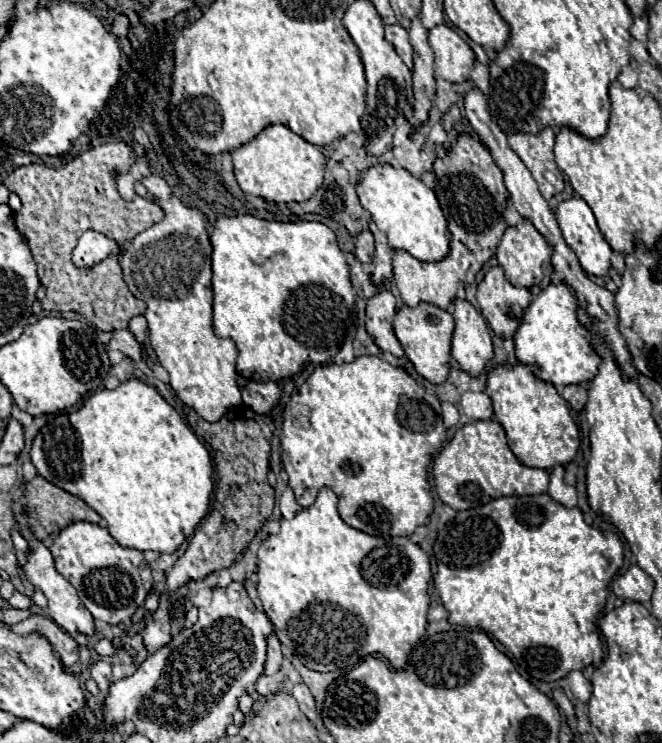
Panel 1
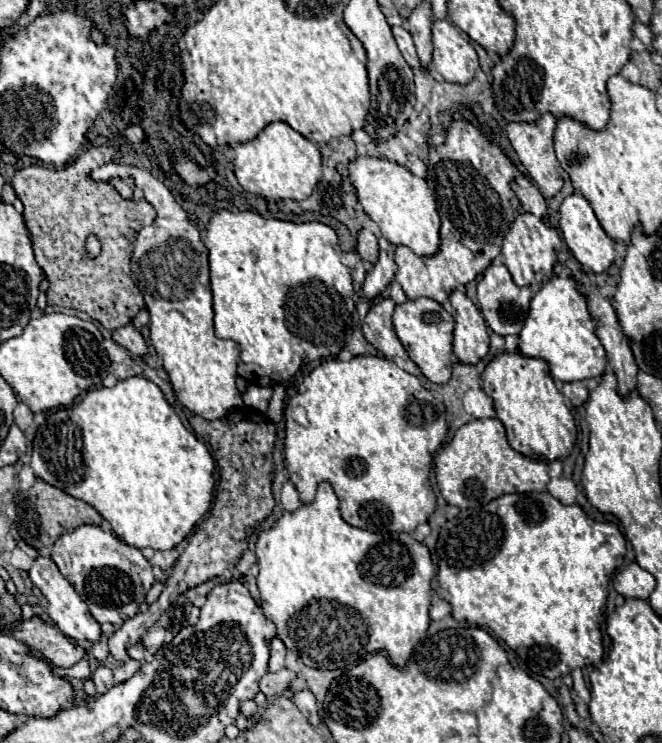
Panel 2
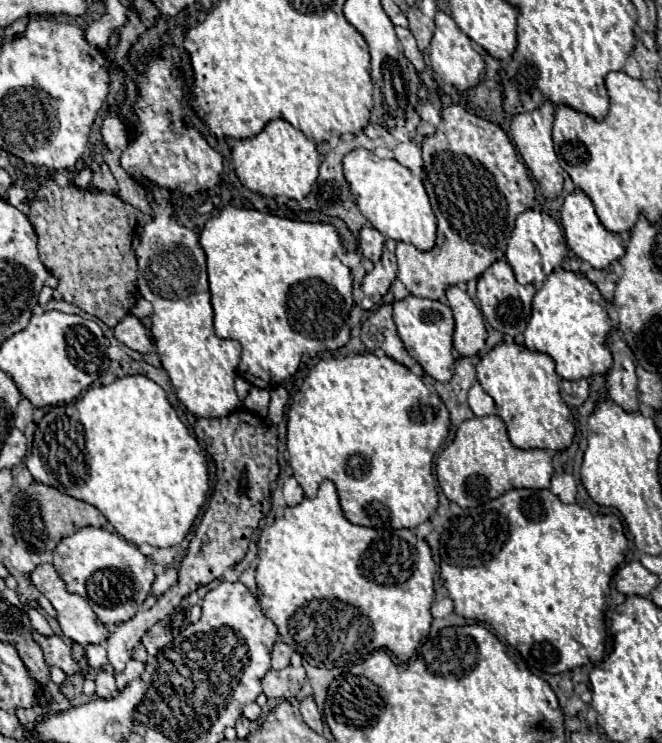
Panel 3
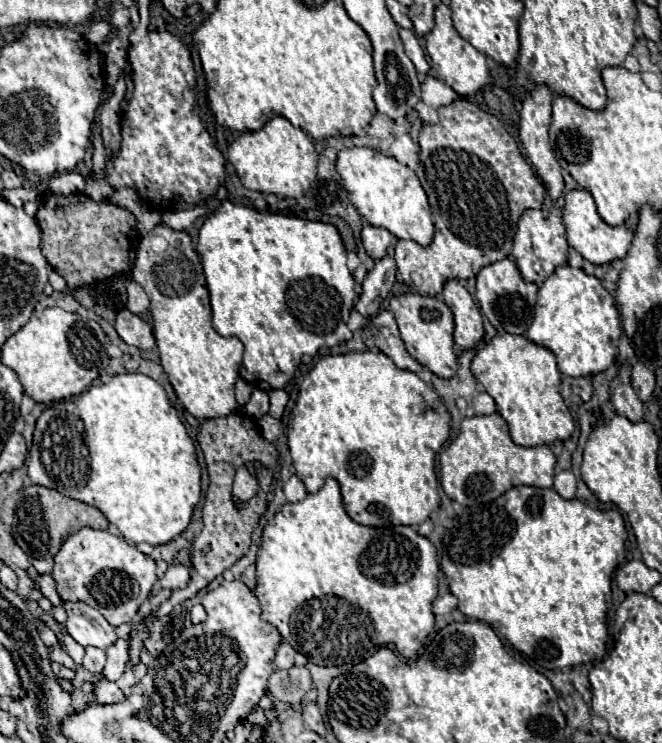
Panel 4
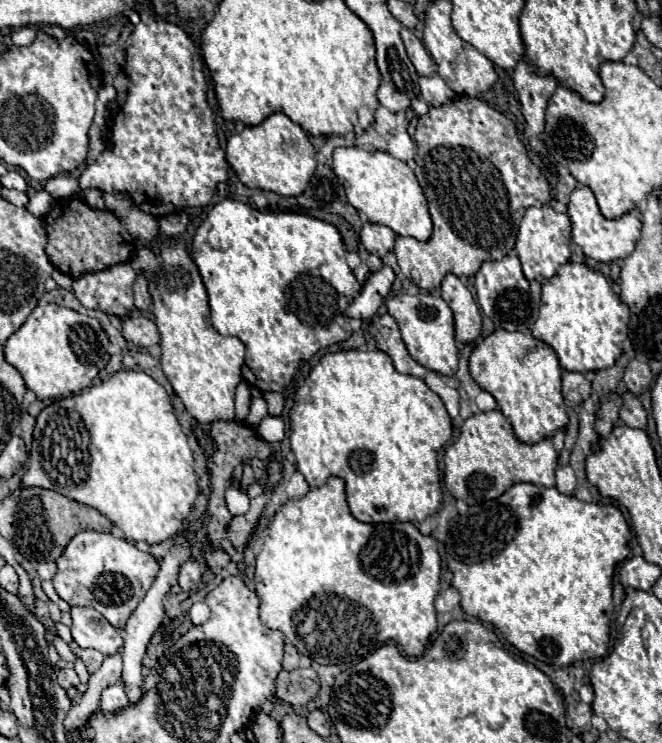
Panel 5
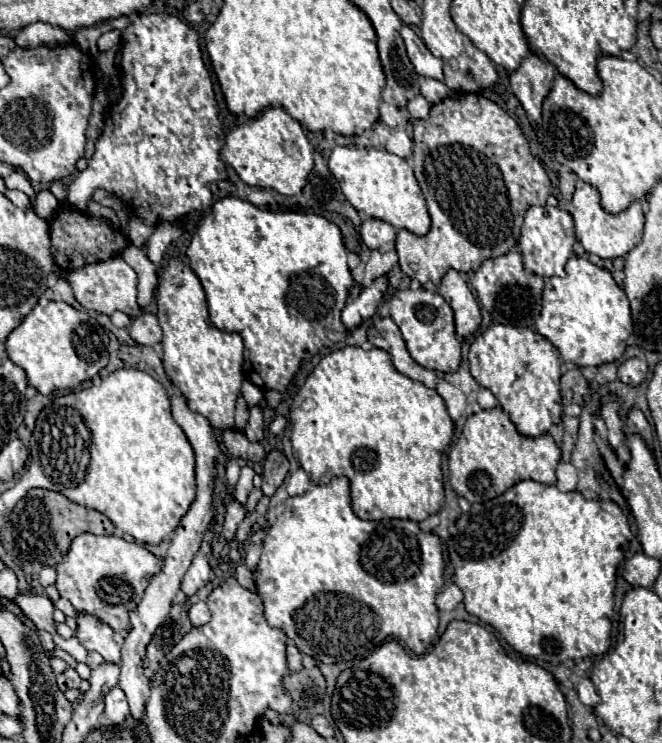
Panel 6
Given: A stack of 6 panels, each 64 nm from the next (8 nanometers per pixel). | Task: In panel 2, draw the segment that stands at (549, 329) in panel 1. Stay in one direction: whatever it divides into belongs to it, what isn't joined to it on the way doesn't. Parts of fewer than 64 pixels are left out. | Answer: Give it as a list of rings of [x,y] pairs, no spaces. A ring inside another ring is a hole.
[[[550,278],[532,298],[528,318],[518,334],[518,352],[528,358],[546,360],[550,376],[558,382],[576,382],[598,378],[606,370],[606,352],[596,336],[596,324],[588,316],[584,296],[576,292],[572,278]]]

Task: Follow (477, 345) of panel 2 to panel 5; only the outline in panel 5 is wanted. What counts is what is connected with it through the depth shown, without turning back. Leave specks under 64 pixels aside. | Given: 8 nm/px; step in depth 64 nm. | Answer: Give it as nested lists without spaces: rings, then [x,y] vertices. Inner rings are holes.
[[[448,274],[442,282],[440,294],[454,312],[456,340],[462,344],[474,342],[482,332],[482,316],[470,290],[460,282],[458,276]]]

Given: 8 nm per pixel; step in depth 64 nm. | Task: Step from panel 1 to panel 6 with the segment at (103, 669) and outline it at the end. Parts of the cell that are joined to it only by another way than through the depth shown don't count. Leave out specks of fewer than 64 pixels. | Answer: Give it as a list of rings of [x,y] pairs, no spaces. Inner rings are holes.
[[[114,686],[106,696],[104,696],[104,714],[106,718],[112,722],[112,724],[120,724],[128,718],[130,710],[128,710],[128,702],[126,702],[126,696],[122,692],[120,686]]]

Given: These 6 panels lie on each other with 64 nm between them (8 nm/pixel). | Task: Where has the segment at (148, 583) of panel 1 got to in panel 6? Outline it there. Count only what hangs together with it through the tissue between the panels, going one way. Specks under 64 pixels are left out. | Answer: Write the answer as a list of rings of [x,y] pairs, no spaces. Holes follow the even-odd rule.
[[[80,534],[72,540],[68,554],[56,566],[58,580],[56,588],[62,598],[92,616],[104,620],[116,632],[128,630],[128,614],[138,606],[150,578],[160,572],[160,560],[136,542],[126,542],[118,536],[96,536]]]

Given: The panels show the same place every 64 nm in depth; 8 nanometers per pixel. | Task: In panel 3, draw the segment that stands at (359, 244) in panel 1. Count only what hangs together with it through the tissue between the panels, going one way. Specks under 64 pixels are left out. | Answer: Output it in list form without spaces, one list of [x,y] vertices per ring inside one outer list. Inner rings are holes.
[[[362,228],[360,230],[360,250],[362,250],[364,258],[376,262],[382,254],[384,242],[386,242],[386,238],[376,228]]]

